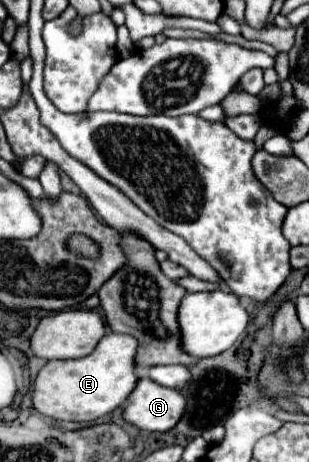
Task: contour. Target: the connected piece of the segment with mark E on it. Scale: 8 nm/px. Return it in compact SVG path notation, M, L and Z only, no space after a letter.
M106 333L96 349L74 361L48 361L34 381L32 405L44 417L56 421L90 423L106 413L120 407L136 385L138 375L134 373L134 355L138 341L130 335Z

